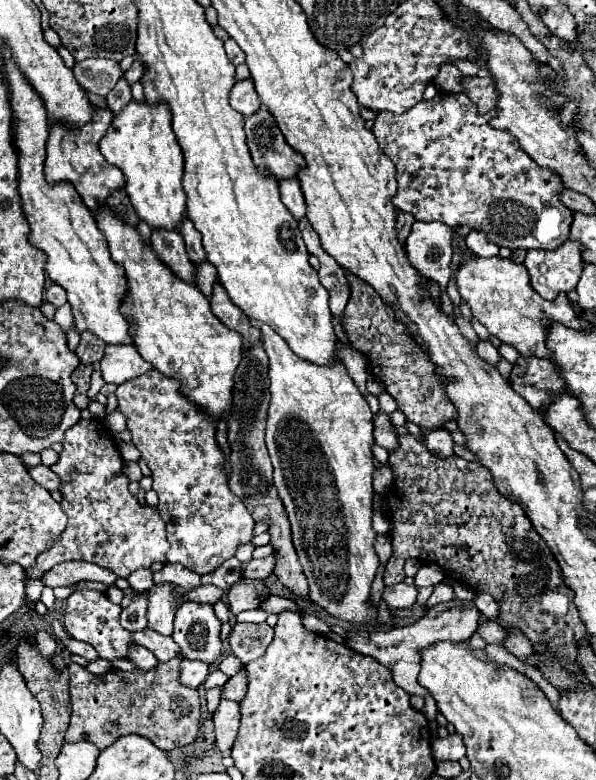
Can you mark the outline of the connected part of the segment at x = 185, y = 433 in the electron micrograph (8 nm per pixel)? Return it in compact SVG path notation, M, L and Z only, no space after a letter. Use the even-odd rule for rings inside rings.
M153 368L147 374L117 386L115 396L119 402L119 412L127 418L127 428L133 436L133 444L151 468L153 490L159 496L157 510L167 524L167 540L171 542L167 562L183 564L185 568L197 574L209 574L227 558L231 558L237 546L251 542L255 522L247 512L245 504L241 504L241 500L227 486L227 476L221 468L223 452L215 440L215 424L205 412L201 412L195 404L185 400L177 390L179 380L167 378Z

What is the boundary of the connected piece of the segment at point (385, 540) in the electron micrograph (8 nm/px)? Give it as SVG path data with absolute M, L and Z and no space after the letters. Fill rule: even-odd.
M389 534L377 536L375 550L377 550L377 556L379 556L379 562L381 564L385 564L391 558L391 538L389 538Z

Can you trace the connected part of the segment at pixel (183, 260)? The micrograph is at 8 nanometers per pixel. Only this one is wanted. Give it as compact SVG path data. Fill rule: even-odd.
M153 232L151 246L157 254L157 258L171 268L175 276L179 276L183 282L197 286L197 270L195 264L187 258L185 242L179 232Z

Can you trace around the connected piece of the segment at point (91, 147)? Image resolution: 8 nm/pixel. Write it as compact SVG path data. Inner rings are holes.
M97 108L97 116L93 116L93 120L85 124L85 128L69 132L67 128L53 124L47 140L47 160L45 160L47 182L51 186L59 182L71 182L91 210L97 210L111 196L111 192L125 188L123 172L109 164L99 152L99 140L105 136L107 128L111 126L111 120L113 114L109 108Z

